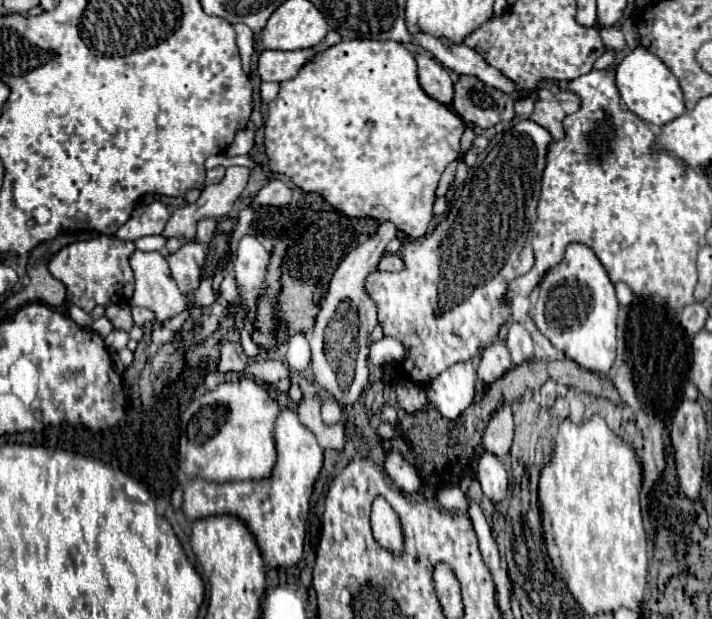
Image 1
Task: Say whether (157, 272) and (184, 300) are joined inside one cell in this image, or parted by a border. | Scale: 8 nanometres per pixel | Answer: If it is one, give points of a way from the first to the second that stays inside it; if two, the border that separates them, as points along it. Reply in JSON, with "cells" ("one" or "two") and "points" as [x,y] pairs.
{"cells":"one","points":[[182,300]]}

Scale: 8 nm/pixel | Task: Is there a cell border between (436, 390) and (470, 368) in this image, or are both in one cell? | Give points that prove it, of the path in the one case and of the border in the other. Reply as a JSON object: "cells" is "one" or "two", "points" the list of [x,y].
{"cells":"one","points":[[444,392]]}

